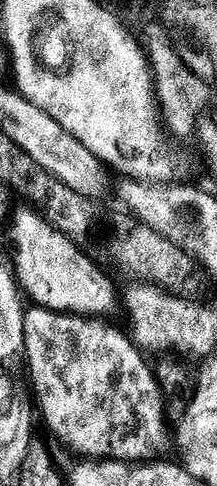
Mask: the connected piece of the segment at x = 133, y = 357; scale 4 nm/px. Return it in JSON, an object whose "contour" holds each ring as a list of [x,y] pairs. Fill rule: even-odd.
{"contour":[[[34,305],[26,311],[24,333],[24,363],[26,367],[34,365],[34,374],[29,378],[37,380],[38,391],[41,391],[41,397],[45,400],[44,412],[49,412],[51,416],[66,415],[65,438],[74,435],[74,443],[82,443],[82,447],[86,447],[83,456],[97,457],[102,461],[123,461],[131,465],[141,465],[165,456],[162,454],[169,443],[171,446],[172,431],[166,419],[166,403],[161,386],[155,375],[155,368],[146,364],[147,356],[135,349],[136,344],[127,332],[125,335],[121,329],[112,325],[110,335],[106,335],[106,339],[98,339],[98,331],[90,327],[90,331],[82,331],[82,351],[78,351],[76,318],[63,317],[47,308]],[[90,339],[94,339],[94,347],[86,351],[86,343],[90,343]]]}

